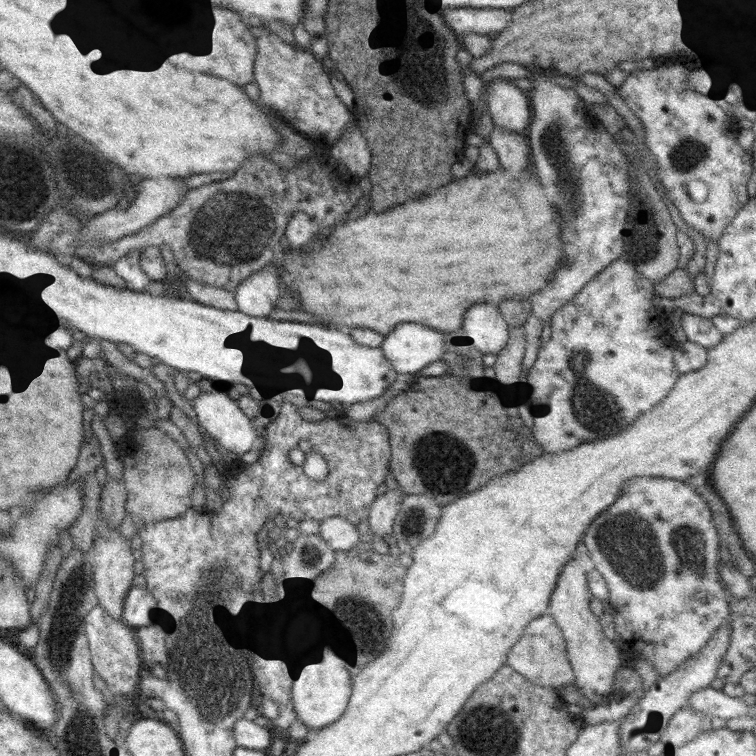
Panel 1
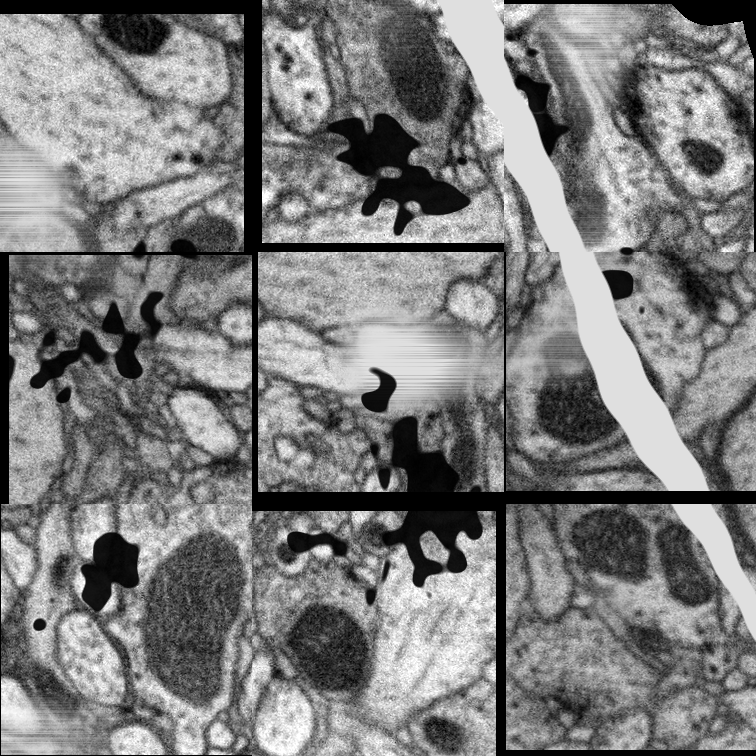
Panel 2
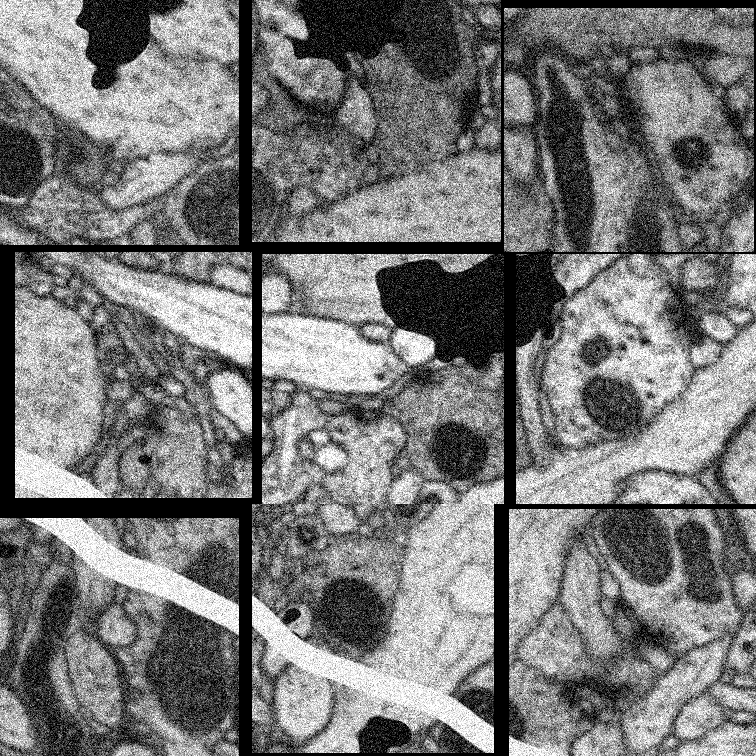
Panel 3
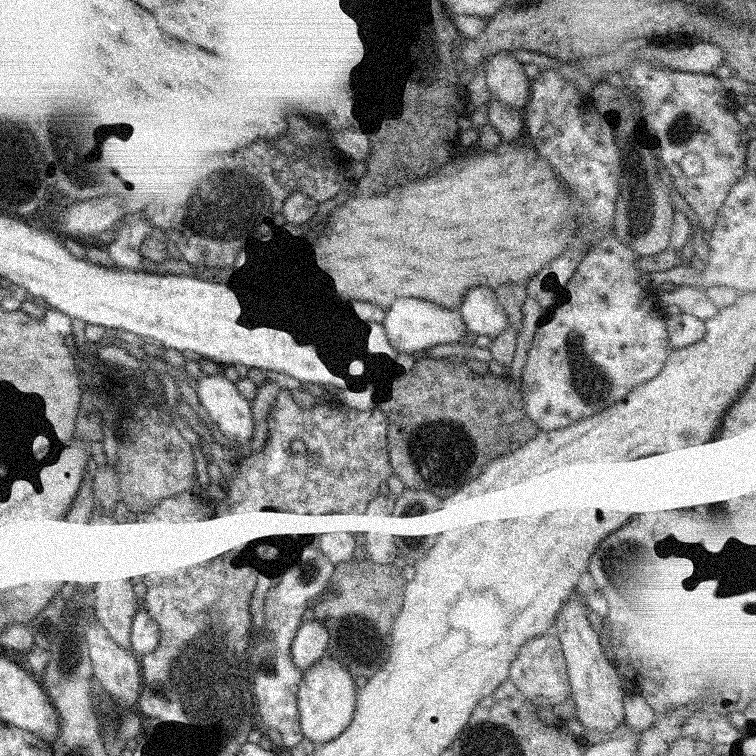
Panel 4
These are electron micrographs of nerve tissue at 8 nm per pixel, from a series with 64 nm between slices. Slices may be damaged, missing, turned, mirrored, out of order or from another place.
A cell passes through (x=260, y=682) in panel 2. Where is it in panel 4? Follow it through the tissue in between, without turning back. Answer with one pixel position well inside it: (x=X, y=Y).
(x=310, y=644)

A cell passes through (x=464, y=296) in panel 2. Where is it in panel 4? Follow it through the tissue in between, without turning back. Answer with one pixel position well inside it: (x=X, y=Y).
(x=482, y=311)

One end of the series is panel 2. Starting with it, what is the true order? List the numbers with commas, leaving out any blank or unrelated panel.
2, 3, 1, 4

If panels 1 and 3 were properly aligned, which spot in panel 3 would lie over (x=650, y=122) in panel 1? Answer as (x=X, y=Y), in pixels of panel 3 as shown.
(x=654, y=115)

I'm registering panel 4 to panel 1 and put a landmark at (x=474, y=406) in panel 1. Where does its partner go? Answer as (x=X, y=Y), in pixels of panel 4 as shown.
(x=471, y=390)

